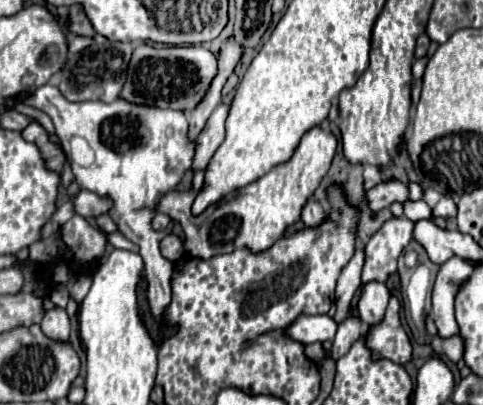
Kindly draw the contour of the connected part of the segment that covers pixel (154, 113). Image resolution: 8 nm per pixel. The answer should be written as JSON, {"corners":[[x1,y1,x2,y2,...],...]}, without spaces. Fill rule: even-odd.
{"corners":[[44,84,32,92,20,92,16,100,34,106,46,112,56,128,56,136,60,138,62,148,70,156,70,136,80,136,88,142,94,152,94,162,88,168,78,166,70,160,72,174,80,188,98,194,100,198,108,198,112,202,110,218,116,222,118,230,140,246,140,256,144,260,144,274,148,280,148,302,156,320,160,320,162,310,170,304,170,278,174,272,172,262,168,262,160,254,160,242,166,232,158,232,152,228,154,214,158,212,158,202,168,192,176,190,182,182,184,174,192,168,192,158,196,152,196,140,188,138,188,118,182,110,158,108,158,106,142,106,132,104,124,98,114,100,112,104,104,102,66,102,62,94,58,94,56,86],[122,120,130,126,138,122,134,138,130,132,122,132]]}

